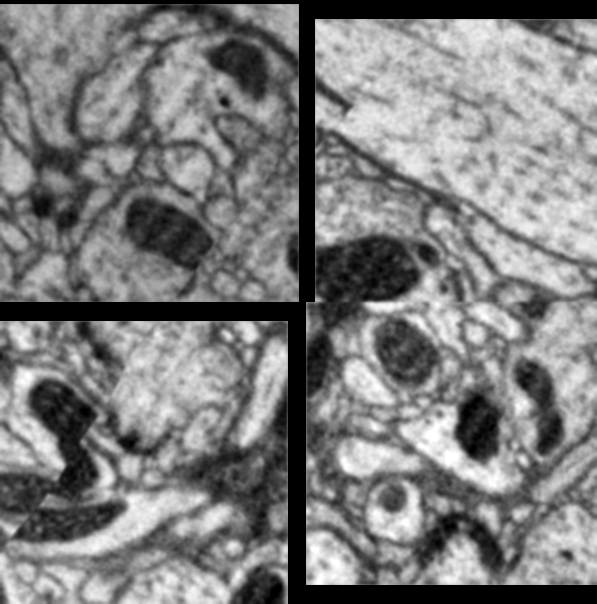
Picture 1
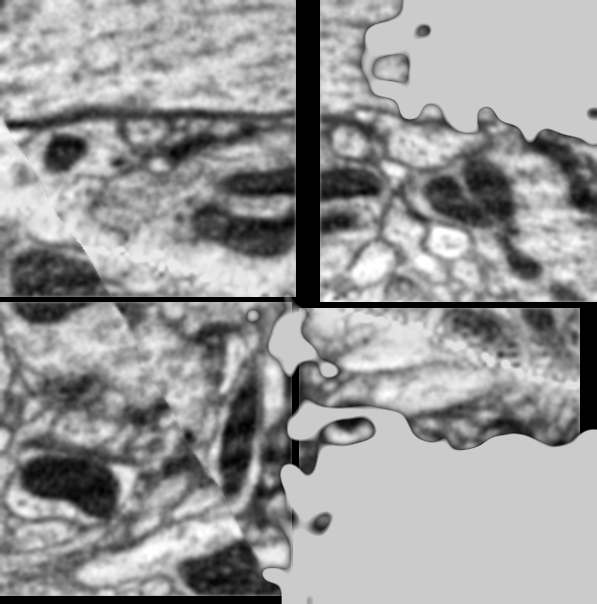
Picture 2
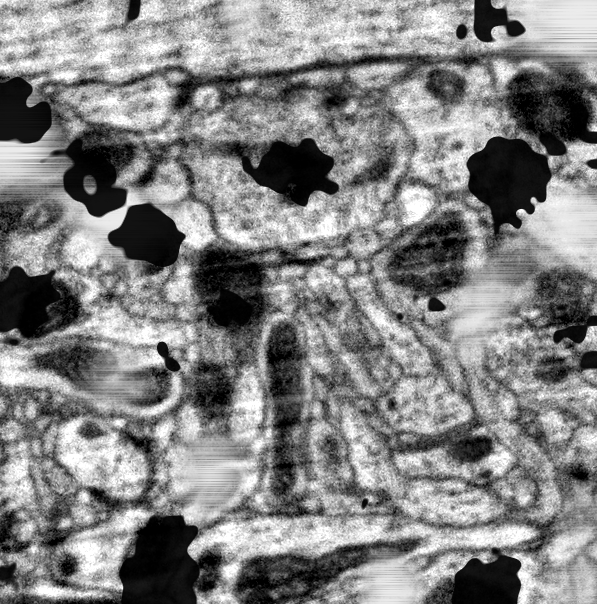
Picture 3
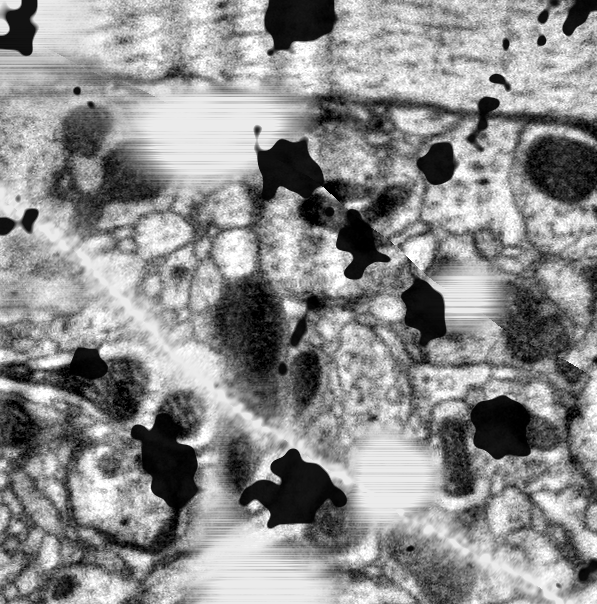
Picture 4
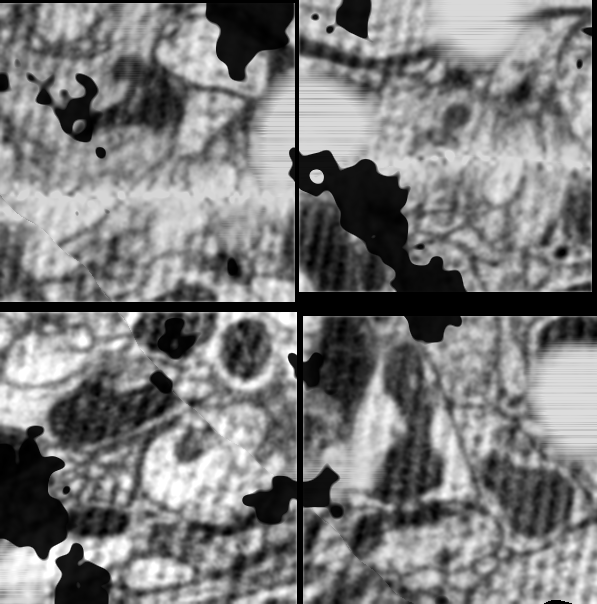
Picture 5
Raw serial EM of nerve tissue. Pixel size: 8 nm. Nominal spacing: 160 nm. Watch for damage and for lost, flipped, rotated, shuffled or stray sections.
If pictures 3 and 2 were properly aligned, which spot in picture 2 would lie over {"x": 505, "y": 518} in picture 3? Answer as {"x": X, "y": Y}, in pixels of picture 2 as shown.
{"x": 9, "y": 555}

